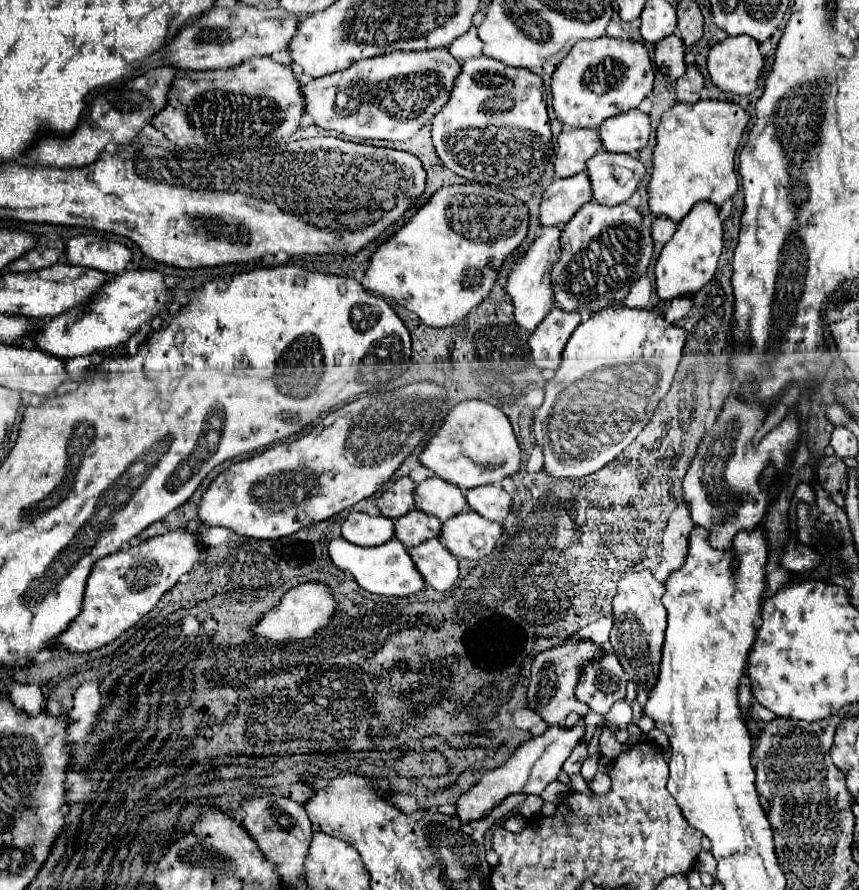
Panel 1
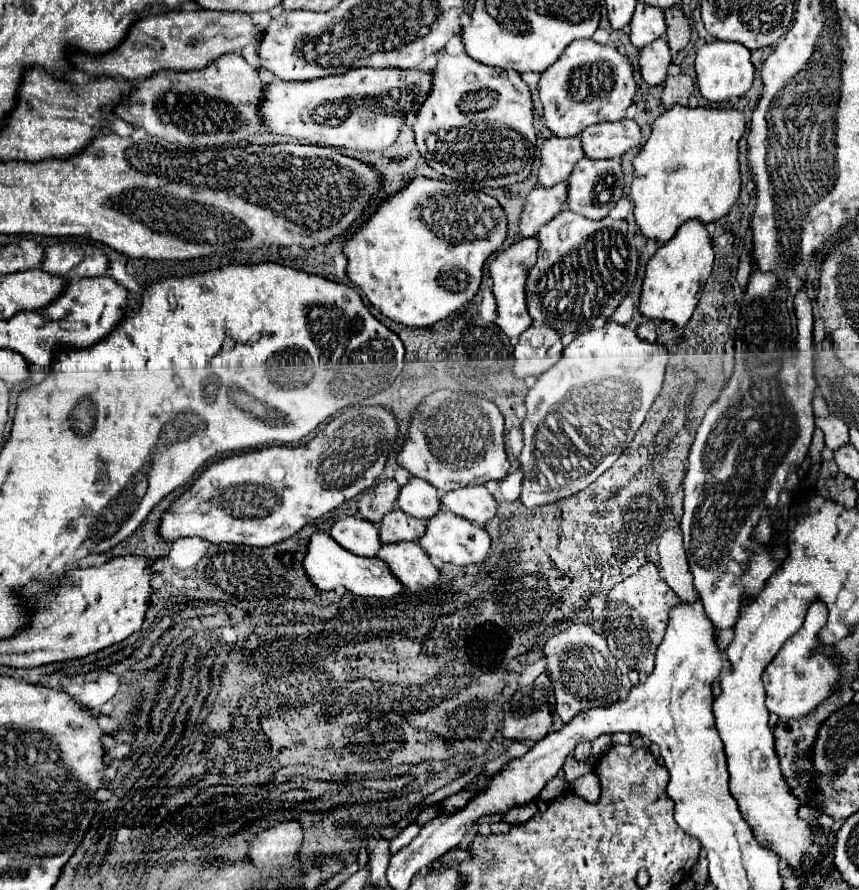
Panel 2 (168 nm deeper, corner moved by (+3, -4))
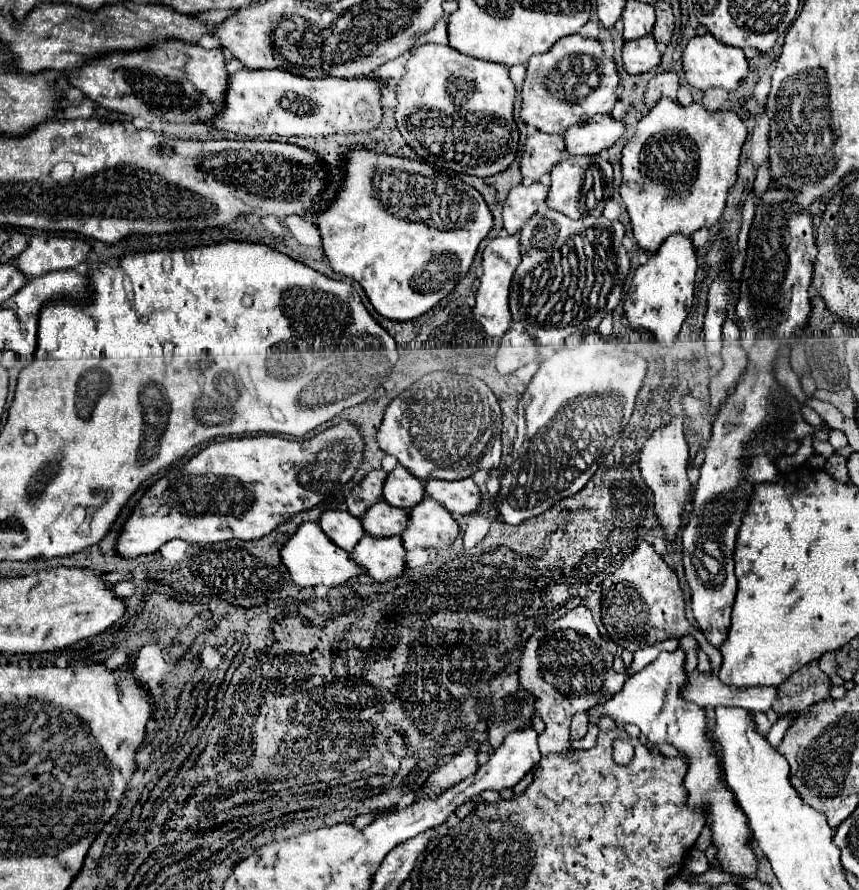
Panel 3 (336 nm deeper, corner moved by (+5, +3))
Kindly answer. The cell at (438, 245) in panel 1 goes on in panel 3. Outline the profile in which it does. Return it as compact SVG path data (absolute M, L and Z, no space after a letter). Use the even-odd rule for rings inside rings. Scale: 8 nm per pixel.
M351 146L351 150L343 154L343 184L341 184L339 192L335 194L335 198L329 202L329 206L323 212L319 212L319 216L315 218L315 226L321 232L321 242L323 242L323 250L325 250L325 256L329 260L329 266L337 274L345 274L345 276L357 280L363 286L363 290L365 290L365 294L367 294L367 298L373 304L377 314L381 314L389 320L413 320L413 318L425 314L427 310L431 310L467 274L479 242L489 234L489 230L493 226L493 216L491 216L483 196L475 188L467 186L463 180L457 180L457 178L451 178L443 172L437 172L435 168L431 168L429 164L419 162L419 160L407 160L401 156L373 152L367 146Z

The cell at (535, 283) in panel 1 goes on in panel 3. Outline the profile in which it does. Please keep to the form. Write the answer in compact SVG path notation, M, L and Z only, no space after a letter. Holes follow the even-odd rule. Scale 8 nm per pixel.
M519 234L513 236L497 236L489 240L489 244L483 250L483 274L479 278L479 288L475 294L475 306L471 306L473 318L483 326L483 330L493 336L501 338L509 326L511 326L511 312L509 312L509 284L511 276L519 264Z

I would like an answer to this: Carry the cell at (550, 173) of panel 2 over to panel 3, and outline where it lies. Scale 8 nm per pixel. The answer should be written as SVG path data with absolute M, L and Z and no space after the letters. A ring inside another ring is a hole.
M535 132L525 140L525 148L519 162L521 176L539 180L541 176L551 172L551 166L555 166L555 162L559 162L563 154L565 154L565 142L561 134Z

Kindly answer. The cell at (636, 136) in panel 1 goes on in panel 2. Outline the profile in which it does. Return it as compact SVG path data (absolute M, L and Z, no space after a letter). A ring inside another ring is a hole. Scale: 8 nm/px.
M621 119L617 123L601 123L601 125L589 125L589 129L583 129L581 133L583 151L591 159L619 159L625 151L637 147L641 143L641 129L633 119Z

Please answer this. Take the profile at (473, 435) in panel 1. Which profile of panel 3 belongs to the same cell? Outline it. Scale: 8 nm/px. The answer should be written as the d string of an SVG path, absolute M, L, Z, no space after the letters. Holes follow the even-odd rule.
M431 372L385 408L377 444L419 480L461 480L501 462L501 408L491 388L471 376Z

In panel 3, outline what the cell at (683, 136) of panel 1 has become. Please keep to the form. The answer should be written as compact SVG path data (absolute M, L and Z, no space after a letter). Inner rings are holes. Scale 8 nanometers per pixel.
M661 98L651 108L651 112L637 124L633 138L623 146L621 156L623 182L619 194L627 206L633 236L641 250L655 254L667 236L691 236L695 230L711 228L721 218L729 186L737 180L737 164L745 136L747 128L735 112L707 112L701 104L679 106L669 98ZM665 162L681 164L681 170L673 170L673 166L669 168Z

